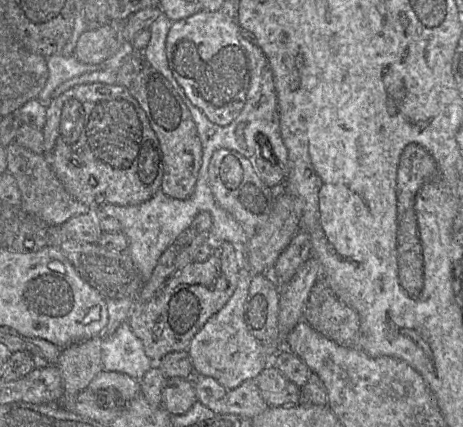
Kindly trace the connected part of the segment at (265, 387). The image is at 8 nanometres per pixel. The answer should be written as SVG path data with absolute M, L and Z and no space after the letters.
M271 364L260 373L255 381L262 398L269 407L300 403L301 389Z

